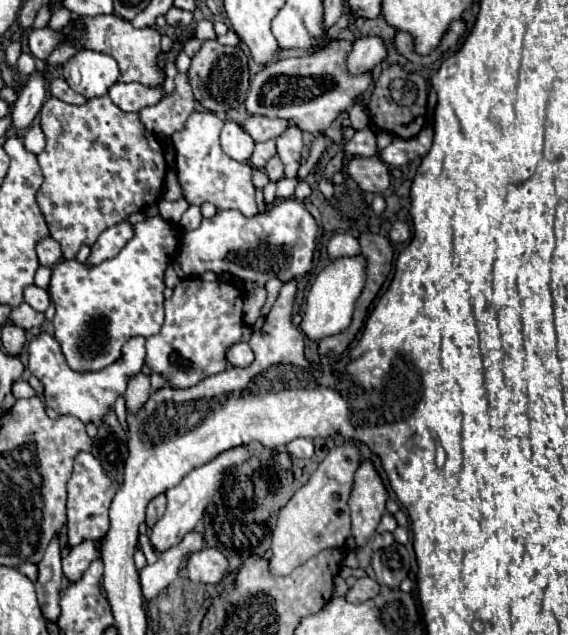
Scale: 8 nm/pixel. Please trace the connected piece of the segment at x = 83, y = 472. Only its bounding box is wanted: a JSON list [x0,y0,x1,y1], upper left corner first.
[67,452,115,546]

